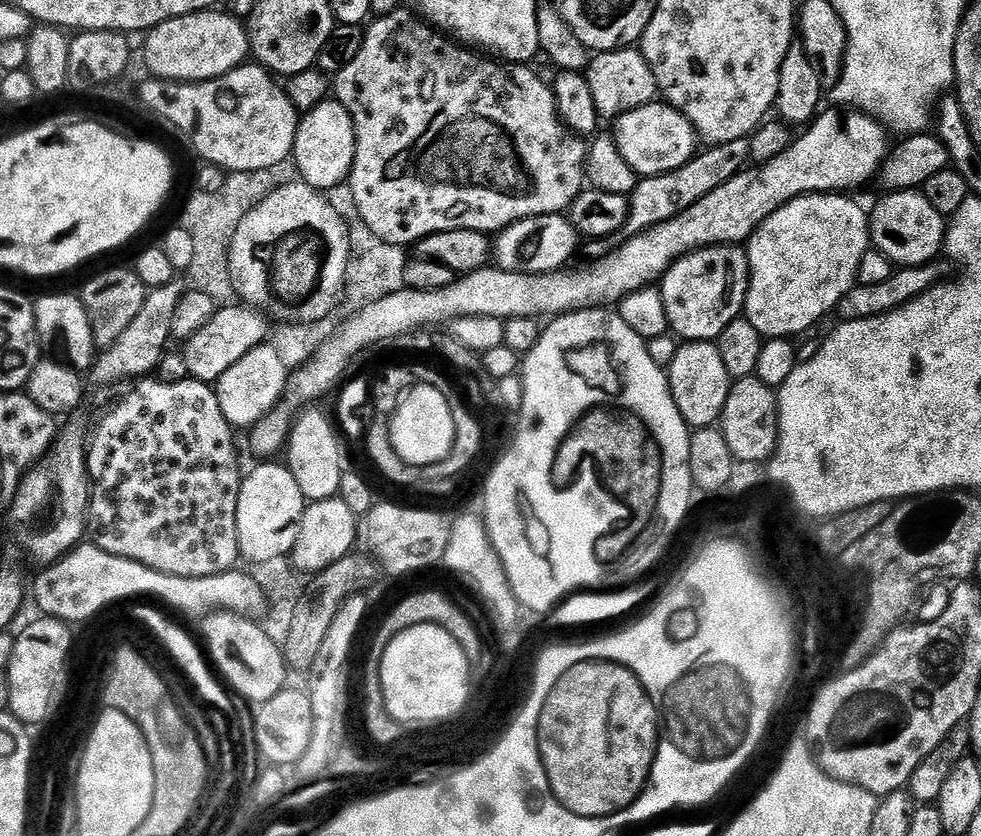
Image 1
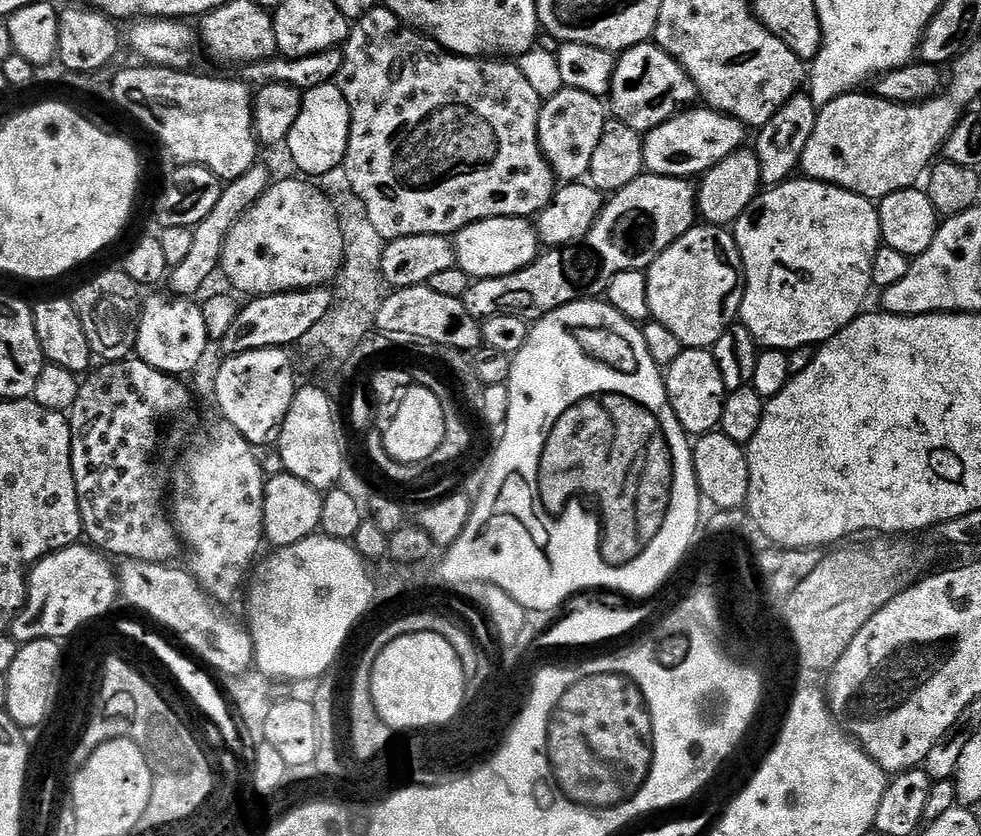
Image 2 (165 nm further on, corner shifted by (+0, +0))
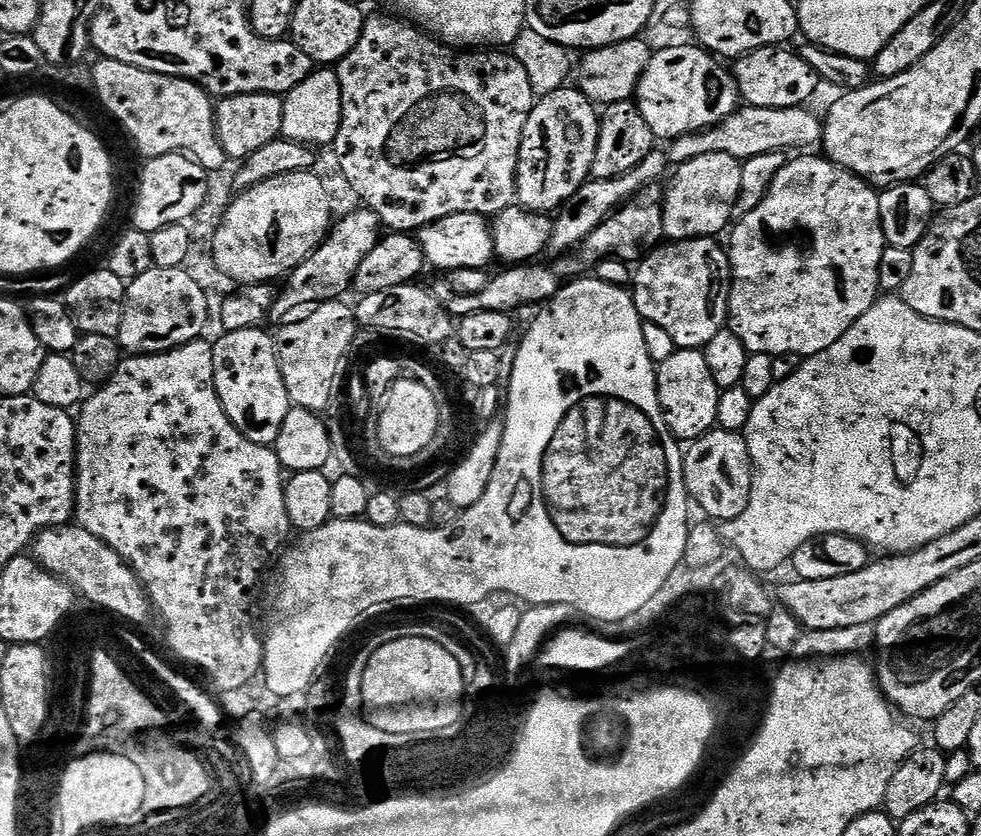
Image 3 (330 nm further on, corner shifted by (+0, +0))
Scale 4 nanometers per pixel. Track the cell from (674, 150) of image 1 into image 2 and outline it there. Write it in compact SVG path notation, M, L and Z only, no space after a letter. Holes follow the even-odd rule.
M707 106L699 107L677 112L644 136L644 166L651 175L699 178L722 162L722 158L745 147L746 125L742 121Z

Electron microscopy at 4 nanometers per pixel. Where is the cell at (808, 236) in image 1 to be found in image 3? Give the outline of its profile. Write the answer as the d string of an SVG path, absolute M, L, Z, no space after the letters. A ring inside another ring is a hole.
M804 154L801 160L789 159L784 169L776 176L772 185L769 186L768 193L762 198L761 204L753 212L746 213L739 217L738 223L731 229L732 244L730 243L730 255L732 257L732 307L730 309L730 328L731 331L738 334L738 338L742 338L742 342L752 354L766 354L767 356L775 356L777 358L786 355L800 355L803 358L816 356L819 352L825 352L830 346L834 346L834 342L838 342L838 338L842 338L842 334L846 334L846 330L850 330L850 326L854 326L854 322L858 322L858 318L862 318L862 314L866 314L866 310L870 310L870 306L875 304L878 297L881 295L880 291L880 263L882 262L882 254L886 247L884 239L884 227L882 226L882 218L880 217L880 197L877 189L869 184L867 180L862 179L861 176L856 176L849 172L847 168L838 166L834 161L820 156L808 156L812 154Z

